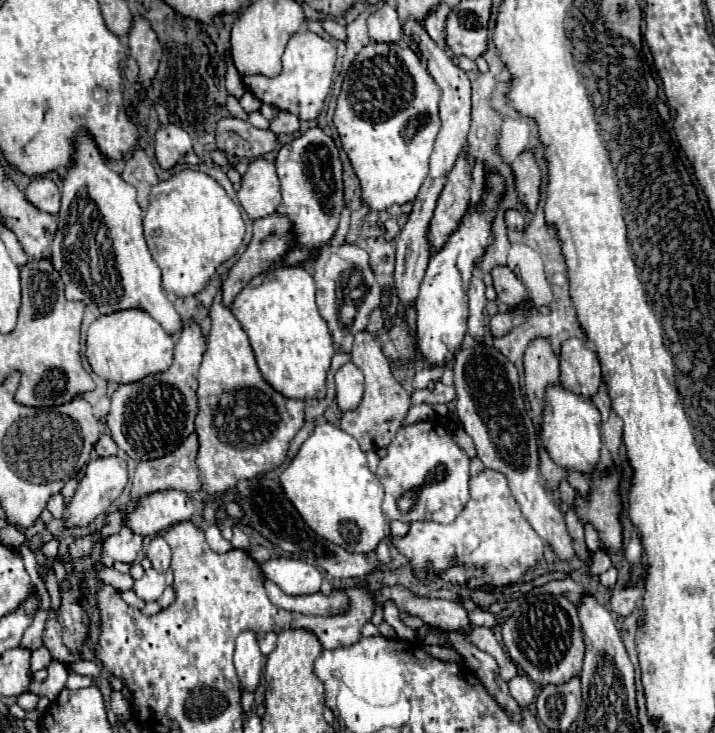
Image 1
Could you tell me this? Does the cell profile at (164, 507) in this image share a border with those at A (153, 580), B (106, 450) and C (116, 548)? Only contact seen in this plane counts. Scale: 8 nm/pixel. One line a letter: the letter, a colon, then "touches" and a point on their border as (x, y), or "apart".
A: apart
B: apart
C: touches (135, 533)

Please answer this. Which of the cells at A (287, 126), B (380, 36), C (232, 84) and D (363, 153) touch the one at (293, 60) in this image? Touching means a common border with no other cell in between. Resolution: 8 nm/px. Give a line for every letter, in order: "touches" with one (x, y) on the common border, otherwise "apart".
A: touches (291, 113)
B: apart
C: touches (244, 84)
D: touches (338, 94)

